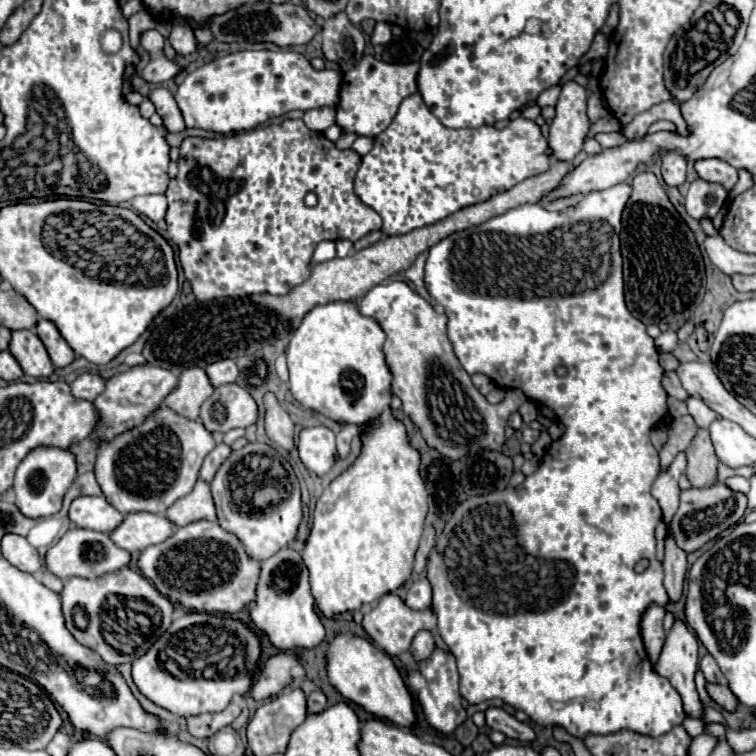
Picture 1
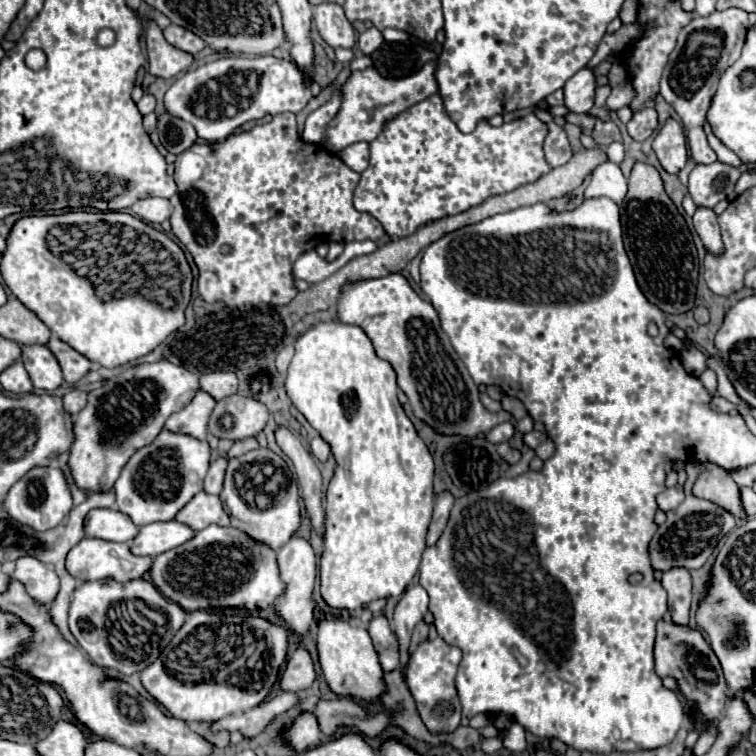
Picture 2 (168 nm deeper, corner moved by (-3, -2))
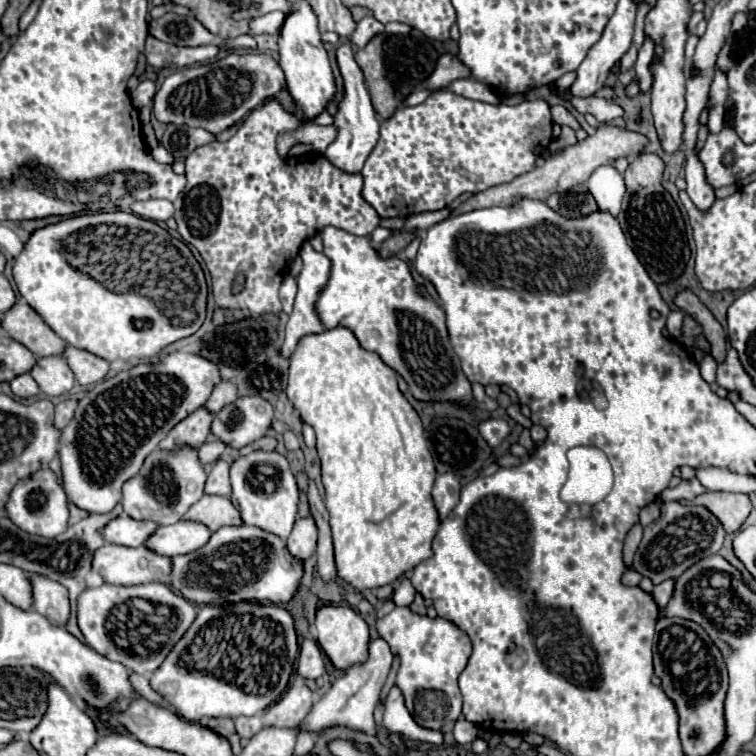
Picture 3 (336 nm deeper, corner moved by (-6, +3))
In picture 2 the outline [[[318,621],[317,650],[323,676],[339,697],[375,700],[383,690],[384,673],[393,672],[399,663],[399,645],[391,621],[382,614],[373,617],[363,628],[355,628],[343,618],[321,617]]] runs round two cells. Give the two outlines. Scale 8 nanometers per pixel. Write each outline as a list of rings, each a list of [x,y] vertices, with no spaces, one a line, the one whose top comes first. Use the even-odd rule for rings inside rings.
[[[382,614],[366,624],[383,673],[393,672],[399,663],[399,645],[391,621]]]
[[[321,617],[318,621],[317,650],[323,676],[332,692],[339,697],[375,700],[383,690],[383,670],[379,664],[367,626],[355,628],[343,618]]]

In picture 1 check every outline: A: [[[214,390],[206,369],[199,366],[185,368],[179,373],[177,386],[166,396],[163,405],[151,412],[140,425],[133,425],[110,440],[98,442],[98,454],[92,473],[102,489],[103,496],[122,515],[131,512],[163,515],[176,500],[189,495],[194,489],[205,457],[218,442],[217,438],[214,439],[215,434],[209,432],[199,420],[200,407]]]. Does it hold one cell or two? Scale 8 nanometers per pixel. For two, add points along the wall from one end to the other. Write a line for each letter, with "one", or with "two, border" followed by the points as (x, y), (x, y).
A: two, border (163, 405), (171, 407), (181, 415), (198, 419)

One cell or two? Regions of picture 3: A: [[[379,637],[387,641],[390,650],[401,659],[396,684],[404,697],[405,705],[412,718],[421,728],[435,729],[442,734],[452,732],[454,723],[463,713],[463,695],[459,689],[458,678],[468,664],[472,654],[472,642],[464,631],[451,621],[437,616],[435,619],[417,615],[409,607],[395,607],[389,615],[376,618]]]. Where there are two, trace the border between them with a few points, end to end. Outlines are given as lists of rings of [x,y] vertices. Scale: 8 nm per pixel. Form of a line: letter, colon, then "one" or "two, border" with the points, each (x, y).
A: one

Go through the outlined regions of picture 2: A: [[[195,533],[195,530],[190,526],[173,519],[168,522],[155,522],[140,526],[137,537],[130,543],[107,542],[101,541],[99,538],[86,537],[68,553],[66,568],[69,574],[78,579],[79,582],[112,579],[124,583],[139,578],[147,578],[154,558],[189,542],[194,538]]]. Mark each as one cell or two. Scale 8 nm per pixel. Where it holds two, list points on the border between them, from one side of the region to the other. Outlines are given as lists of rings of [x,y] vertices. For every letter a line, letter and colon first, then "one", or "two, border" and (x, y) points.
A: two, border (130, 543), (129, 548), (136, 555), (150, 555), (153, 558)

